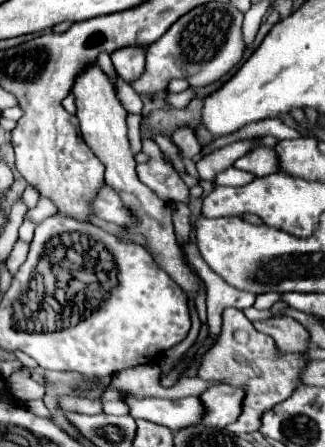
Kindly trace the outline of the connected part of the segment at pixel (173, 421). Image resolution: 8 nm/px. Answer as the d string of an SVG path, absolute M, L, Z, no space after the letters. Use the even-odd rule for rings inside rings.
M184 397L184 399L126 399L130 407L130 415L134 419L146 419L158 425L166 425L168 429L188 427L200 423L206 415L206 407L198 397Z

